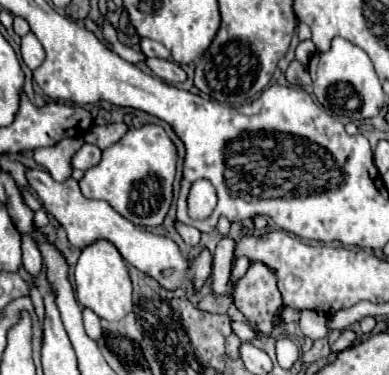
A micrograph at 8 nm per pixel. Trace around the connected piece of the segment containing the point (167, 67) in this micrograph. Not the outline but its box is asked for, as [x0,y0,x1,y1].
[146,58,186,82]

